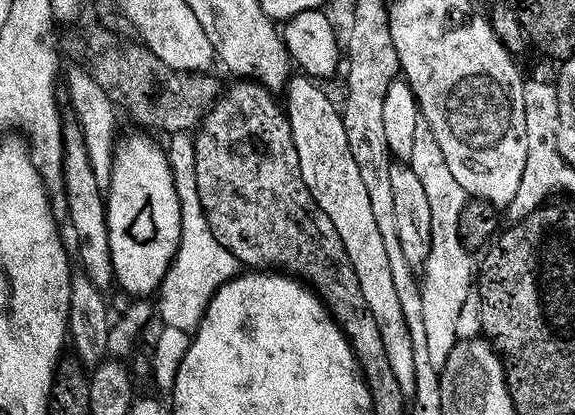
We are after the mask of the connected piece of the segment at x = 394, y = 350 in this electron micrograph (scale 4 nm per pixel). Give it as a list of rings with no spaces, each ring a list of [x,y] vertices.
[[[297,73],[288,80],[285,88],[285,113],[290,121],[298,161],[301,162],[302,180],[310,189],[316,208],[320,208],[327,215],[327,221],[337,229],[345,251],[349,254],[349,261],[357,273],[362,296],[376,318],[390,368],[393,369],[403,393],[409,395],[415,388],[416,351],[412,347],[412,335],[405,323],[401,303],[393,286],[392,269],[389,255],[385,250],[384,238],[381,237],[377,221],[374,220],[369,193],[365,181],[361,178],[361,169],[349,150],[342,112],[317,86],[319,85],[306,74]]]

